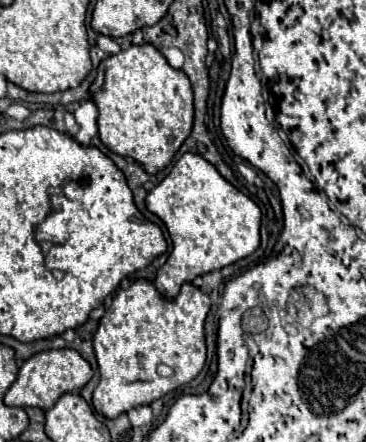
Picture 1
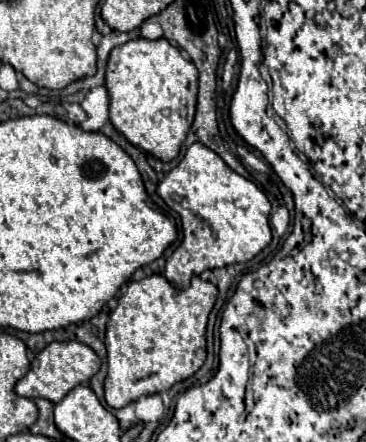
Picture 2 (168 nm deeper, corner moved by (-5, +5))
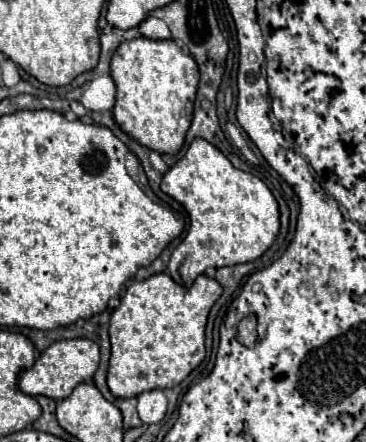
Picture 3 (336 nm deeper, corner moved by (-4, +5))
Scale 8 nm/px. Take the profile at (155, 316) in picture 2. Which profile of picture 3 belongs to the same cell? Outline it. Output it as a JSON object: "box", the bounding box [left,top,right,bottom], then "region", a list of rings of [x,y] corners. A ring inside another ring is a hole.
{"box":[109,273,221,399],"region":[[[167,273],[151,275],[145,281],[133,281],[109,321],[109,391],[119,399],[129,399],[149,389],[165,389],[179,385],[205,359],[205,323],[213,303],[219,297],[221,285],[207,275],[199,275],[189,289],[175,283]]]}

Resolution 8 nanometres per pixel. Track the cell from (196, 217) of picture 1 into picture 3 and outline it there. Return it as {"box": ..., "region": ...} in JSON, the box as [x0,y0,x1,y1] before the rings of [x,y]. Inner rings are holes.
{"box":[161,139,279,287],"region":[[[195,139],[189,145],[187,153],[163,175],[161,191],[173,197],[175,201],[179,201],[189,213],[191,221],[189,235],[185,235],[185,239],[175,247],[175,251],[171,253],[171,261],[167,265],[171,279],[183,287],[191,287],[195,277],[201,275],[207,267],[219,269],[219,267],[255,261],[273,245],[279,233],[279,209],[269,187],[255,175],[235,169],[231,161],[205,139]]]}

